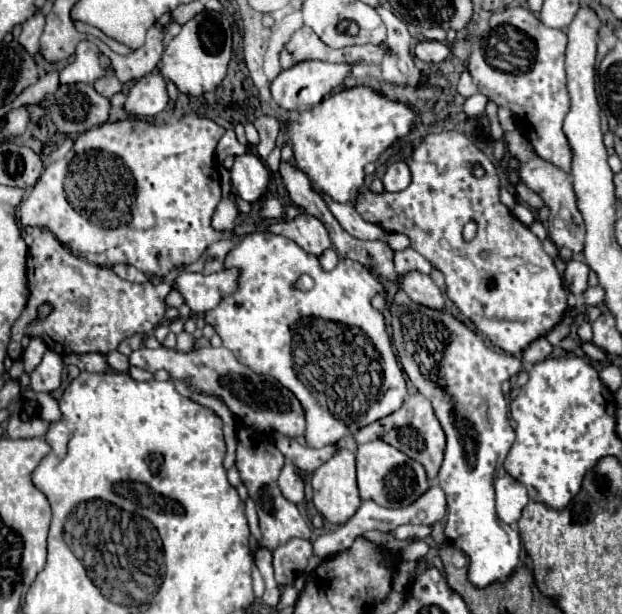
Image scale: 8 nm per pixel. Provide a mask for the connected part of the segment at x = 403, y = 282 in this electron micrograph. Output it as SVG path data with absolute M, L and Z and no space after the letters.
M410 271L404 277L400 277L400 287L416 303L422 303L422 305L434 307L434 309L446 309L442 291L436 287L436 283L430 279L430 275L424 275L420 271Z

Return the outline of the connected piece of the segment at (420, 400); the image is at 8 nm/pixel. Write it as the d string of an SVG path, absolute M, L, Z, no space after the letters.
M420 393L408 395L404 405L398 411L390 413L388 417L378 419L378 421L358 429L354 439L356 439L356 443L368 443L368 441L374 441L374 439L382 439L382 441L390 443L392 447L410 455L412 459L418 459L418 463L424 465L430 479L434 479L436 473L440 471L440 465L442 465L442 459L444 459L444 449L446 449L444 429L442 429L440 421L436 419L430 401L426 397L422 397Z

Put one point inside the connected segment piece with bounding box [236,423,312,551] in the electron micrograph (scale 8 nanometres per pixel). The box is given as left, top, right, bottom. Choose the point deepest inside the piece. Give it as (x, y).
(258, 461)

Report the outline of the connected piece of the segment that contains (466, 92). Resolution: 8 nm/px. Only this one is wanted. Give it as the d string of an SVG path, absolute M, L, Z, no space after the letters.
M464 69L464 71L460 73L460 79L458 79L458 93L460 93L462 97L470 97L472 93L478 93L478 87L472 83L472 77L470 77L468 69Z

